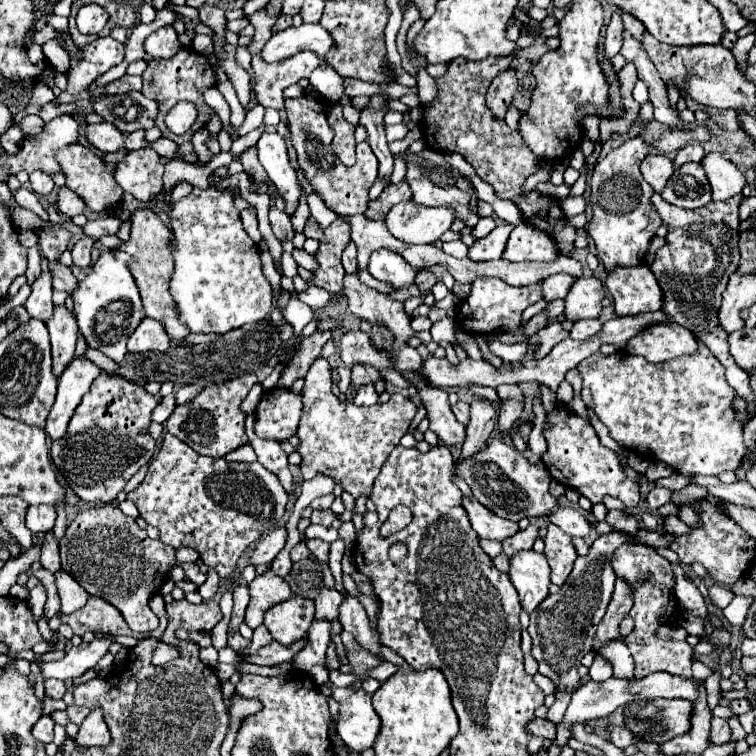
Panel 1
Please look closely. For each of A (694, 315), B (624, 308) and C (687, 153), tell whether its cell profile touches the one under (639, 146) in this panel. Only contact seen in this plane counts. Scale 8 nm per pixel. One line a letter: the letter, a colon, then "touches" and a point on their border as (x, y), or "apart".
A: touches (655, 207)
B: touches (626, 266)
C: apart

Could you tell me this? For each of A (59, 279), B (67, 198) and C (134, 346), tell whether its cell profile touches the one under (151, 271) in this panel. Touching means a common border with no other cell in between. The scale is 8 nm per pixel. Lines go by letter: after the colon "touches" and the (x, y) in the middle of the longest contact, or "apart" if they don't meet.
A: apart
B: apart
C: touches (161, 325)

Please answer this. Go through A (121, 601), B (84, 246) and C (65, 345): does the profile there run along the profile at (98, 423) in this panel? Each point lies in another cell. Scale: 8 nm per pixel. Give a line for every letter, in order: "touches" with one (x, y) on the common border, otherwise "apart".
A: touches (104, 503)
B: apart
C: apart

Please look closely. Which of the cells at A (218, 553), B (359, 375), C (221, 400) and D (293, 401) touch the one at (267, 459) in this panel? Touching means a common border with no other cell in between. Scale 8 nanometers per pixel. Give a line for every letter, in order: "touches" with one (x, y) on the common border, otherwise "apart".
A: touches (265, 467)
B: apart
C: touches (245, 430)
D: touches (262, 437)

